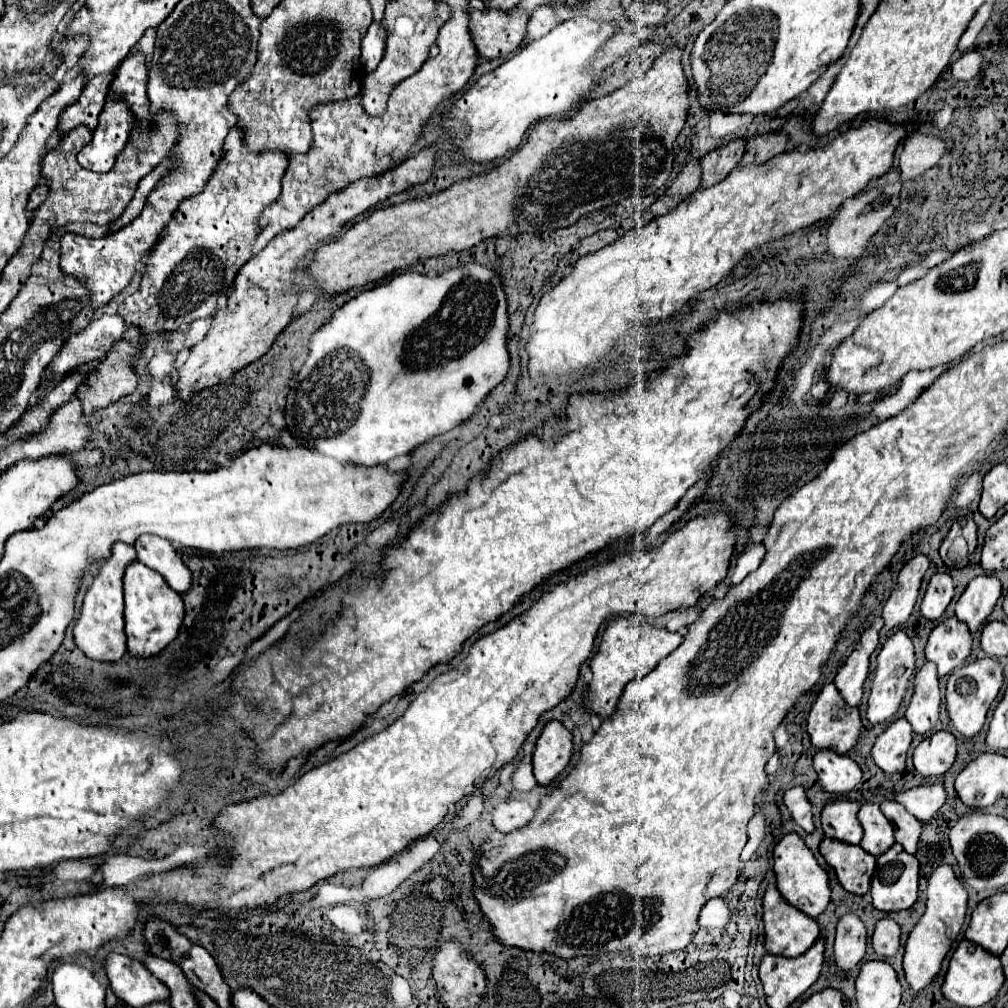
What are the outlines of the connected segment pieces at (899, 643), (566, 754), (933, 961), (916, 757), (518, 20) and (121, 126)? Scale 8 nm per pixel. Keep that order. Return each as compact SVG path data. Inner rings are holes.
M899 630L893 636L887 638L887 642L881 648L881 652L877 654L877 670L875 670L875 676L873 676L873 682L871 682L869 700L867 700L867 720L871 724L879 724L879 722L891 720L891 716L899 710L913 670L915 670L913 642L903 630Z
M557 720L547 722L533 752L535 780L541 786L547 786L551 780L555 780L569 764L571 752L573 752L571 732L563 728L563 724Z
M939 866L927 886L927 910L921 916L921 920L915 924L911 930L907 942L905 942L905 956L903 956L903 970L909 986L919 992L925 986L931 984L931 980L939 974L941 962L947 956L953 938L949 934L959 934L963 922L965 922L965 912L967 912L967 890L963 884L957 880L955 872L951 866Z
M941 730L925 738L913 752L913 766L923 776L941 776L955 762L955 736Z
M471 10L471 40L475 40L475 50L481 58L513 54L525 36L527 20L527 12L519 10Z
M109 90L105 108L99 116L99 126L93 132L93 140L77 156L79 164L91 172L109 172L119 152L123 152L127 144L131 128L135 128L135 116L131 116L131 108L115 100Z

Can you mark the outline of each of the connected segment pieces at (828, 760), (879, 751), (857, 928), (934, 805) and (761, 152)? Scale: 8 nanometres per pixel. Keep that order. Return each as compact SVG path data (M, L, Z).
M819 750L813 756L813 768L819 776L819 784L827 792L849 792L861 782L861 768L857 762L831 750Z
M899 718L883 734L877 736L871 750L871 758L887 774L903 772L911 740L913 740L911 724L905 718Z
M845 914L837 922L837 934L833 944L837 968L845 972L855 968L865 956L865 948L867 948L865 924L855 914Z
M927 784L927 786L915 786L911 790L905 790L897 794L895 800L903 804L907 812L911 812L919 822L927 822L945 804L947 794L941 784Z
M767 132L753 138L751 148L747 148L741 164L761 164L763 160L769 160L777 154L781 154L787 148L787 134L785 132Z

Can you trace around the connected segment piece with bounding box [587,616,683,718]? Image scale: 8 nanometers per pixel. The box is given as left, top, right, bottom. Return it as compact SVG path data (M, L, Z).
M623 616L611 620L603 632L599 650L589 664L593 672L593 680L587 686L587 708L601 718L609 718L615 712L623 688L631 680L649 674L659 664L659 660L669 656L681 644L681 640L683 636L679 632L655 628L641 616Z

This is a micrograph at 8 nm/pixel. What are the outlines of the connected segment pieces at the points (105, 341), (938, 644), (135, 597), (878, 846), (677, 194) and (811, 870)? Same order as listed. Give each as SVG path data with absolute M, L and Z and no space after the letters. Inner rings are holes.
M97 314L95 320L91 320L91 324L87 328L83 328L83 332L75 332L75 336L69 336L67 344L63 344L63 348L57 352L55 360L51 360L47 372L43 374L43 380L47 380L47 376L53 376L53 374L57 376L55 380L59 380L59 376L63 376L63 372L71 372L71 368L79 368L83 364L103 358L107 354L107 350L111 348L111 344L115 340L119 340L125 330L127 330L127 326L119 314Z
M955 616L947 618L945 622L937 624L931 630L925 646L925 656L929 662L935 662L939 676L945 676L953 668L961 666L969 654L971 654L969 628Z
M141 562L129 564L123 576L125 586L125 634L127 652L131 656L155 656L169 642L175 640L179 624L183 622L183 598L171 590L171 586L159 576L159 572L147 568Z
M863 804L859 808L859 824L863 826L863 838L861 838L861 848L873 856L881 856L887 848L895 844L893 840L893 828L889 820L883 816L879 810L879 804Z
M691 160L683 166L683 170L677 174L673 184L657 198L657 202L651 206L653 216L661 216L671 212L681 200L685 200L691 192L695 192L701 184L701 162Z
M787 834L779 840L779 844L773 848L773 872L775 872L775 884L781 896L801 912L805 912L811 918L817 918L829 904L829 880L827 872L817 864L811 850L803 844L803 840L797 834Z

